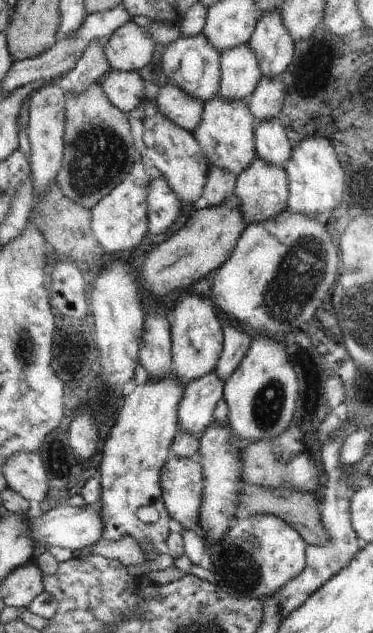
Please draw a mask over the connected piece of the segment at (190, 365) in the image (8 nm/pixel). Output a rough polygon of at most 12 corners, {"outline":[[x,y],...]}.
{"outline":[[202,295],[171,312],[174,374],[186,386],[216,371],[225,319]]}

